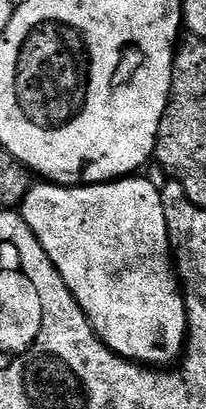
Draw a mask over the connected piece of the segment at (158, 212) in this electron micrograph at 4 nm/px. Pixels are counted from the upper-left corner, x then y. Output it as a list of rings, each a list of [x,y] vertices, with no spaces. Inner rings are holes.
[[[126,176],[91,186],[59,186],[41,180],[30,186],[19,213],[43,244],[43,252],[63,276],[63,284],[83,308],[91,328],[113,354],[149,368],[169,368],[180,359],[187,337],[185,295],[169,248],[161,192],[155,185],[144,176]]]

